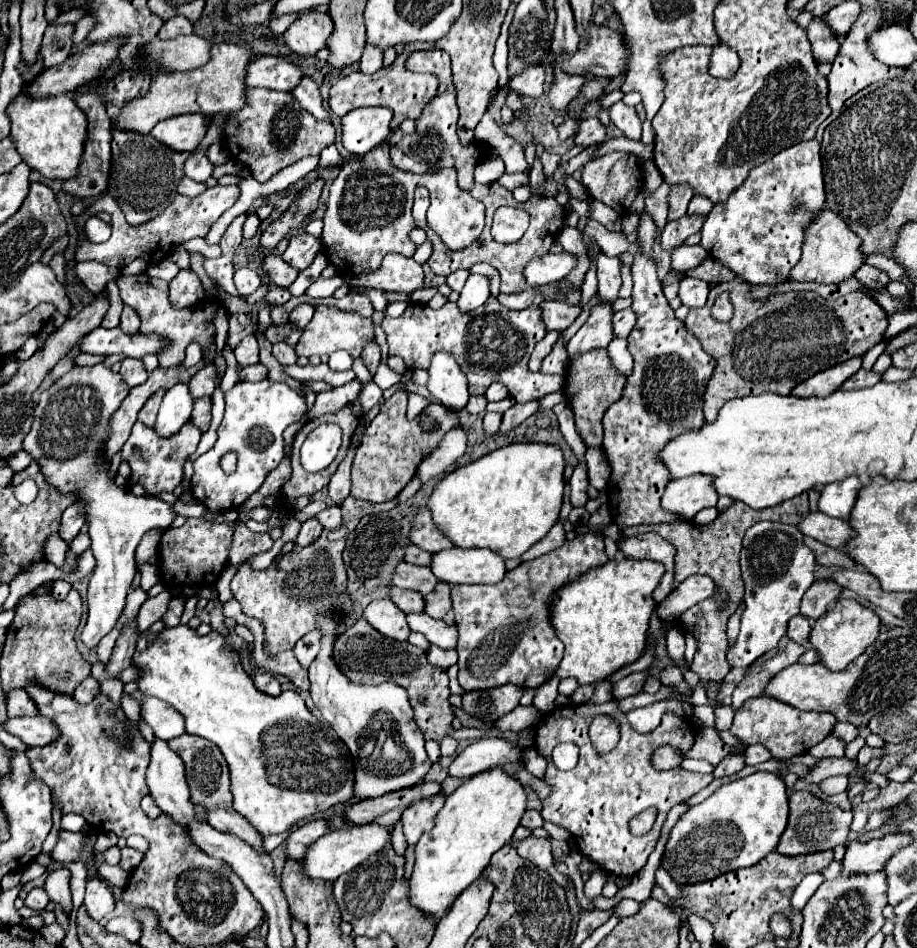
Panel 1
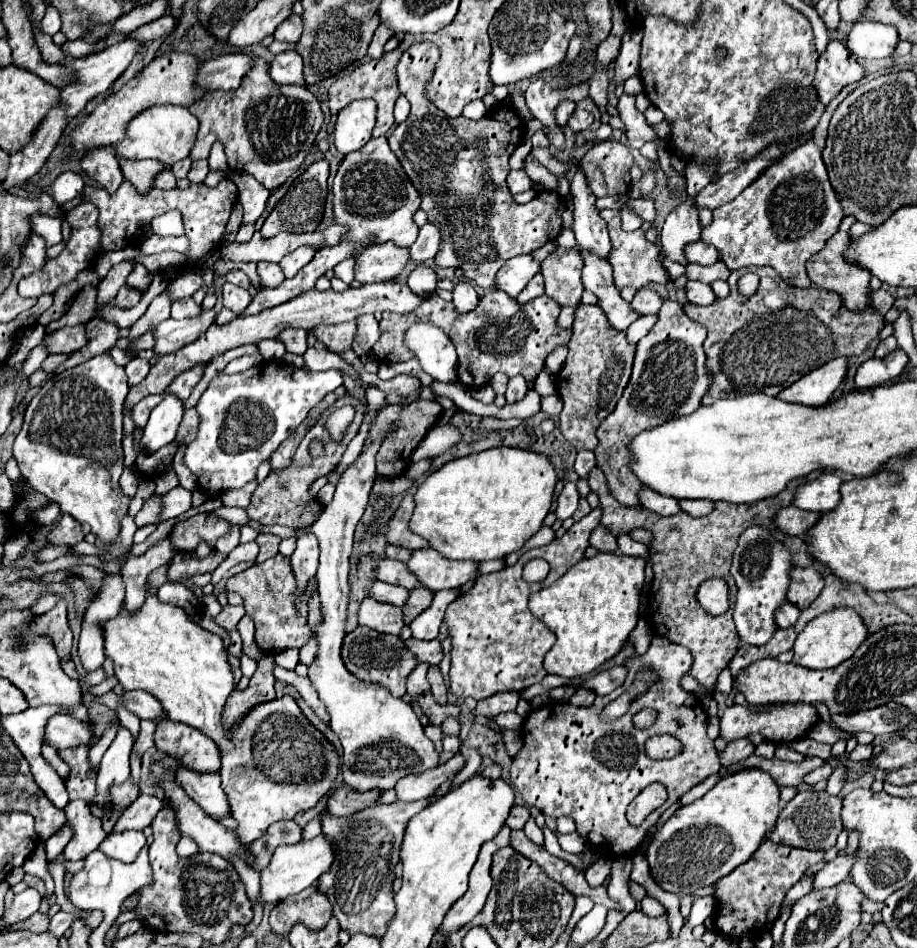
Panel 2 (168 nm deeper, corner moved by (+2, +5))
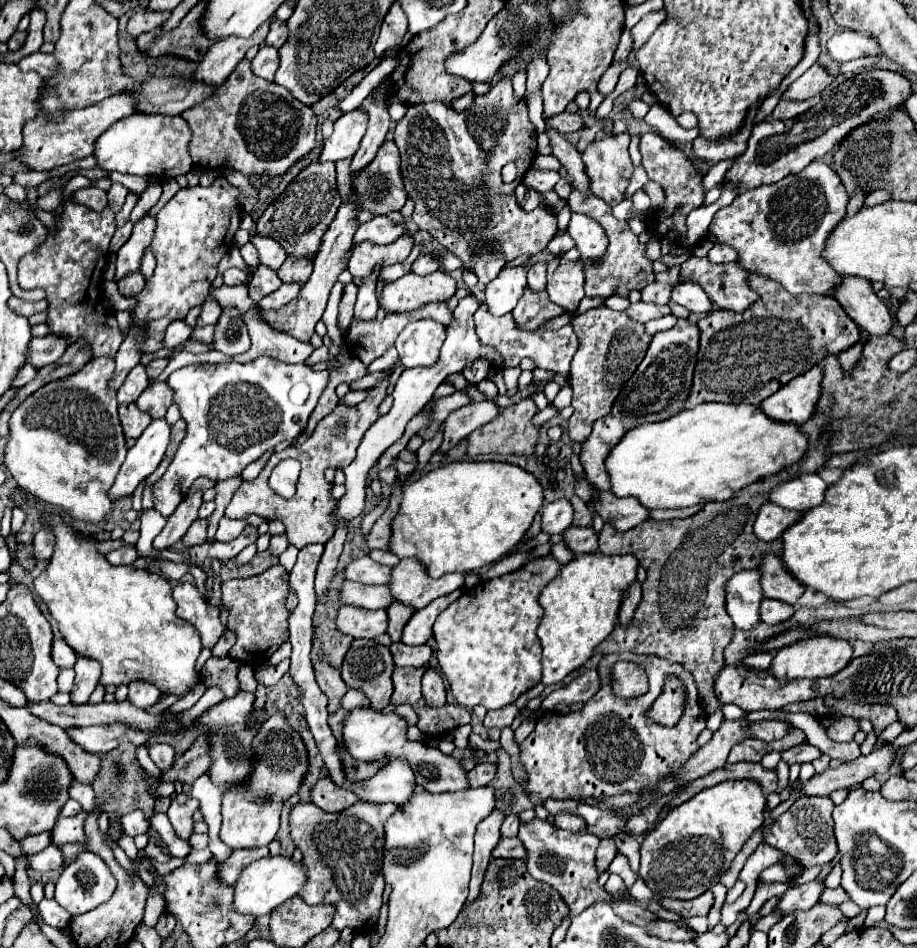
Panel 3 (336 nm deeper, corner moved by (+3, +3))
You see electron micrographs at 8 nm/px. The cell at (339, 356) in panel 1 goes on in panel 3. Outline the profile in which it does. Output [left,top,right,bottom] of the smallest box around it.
[153,355,329,517]

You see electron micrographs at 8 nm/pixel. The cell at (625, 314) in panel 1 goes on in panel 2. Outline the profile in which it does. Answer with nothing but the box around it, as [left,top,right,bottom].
[630,289,662,315]

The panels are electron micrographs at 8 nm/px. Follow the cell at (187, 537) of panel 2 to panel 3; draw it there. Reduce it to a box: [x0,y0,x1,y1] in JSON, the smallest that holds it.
[183,519,207,547]

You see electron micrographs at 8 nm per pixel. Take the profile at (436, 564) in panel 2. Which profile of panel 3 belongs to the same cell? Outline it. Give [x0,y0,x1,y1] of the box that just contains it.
[387,559,463,609]

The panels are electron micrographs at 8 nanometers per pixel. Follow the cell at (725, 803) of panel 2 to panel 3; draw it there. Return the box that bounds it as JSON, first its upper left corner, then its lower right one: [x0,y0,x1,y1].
[639,781,765,899]

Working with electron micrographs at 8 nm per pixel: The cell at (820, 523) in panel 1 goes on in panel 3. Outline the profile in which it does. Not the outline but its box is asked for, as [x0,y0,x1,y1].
[753,503,801,541]

